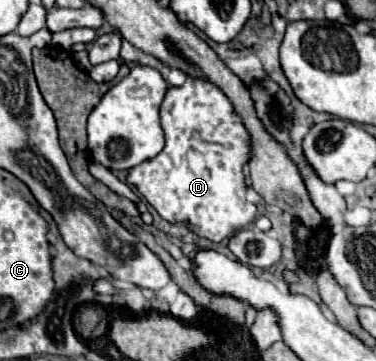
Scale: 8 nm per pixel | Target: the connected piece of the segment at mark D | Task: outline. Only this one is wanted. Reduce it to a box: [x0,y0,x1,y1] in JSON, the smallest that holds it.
[128,78,258,242]

